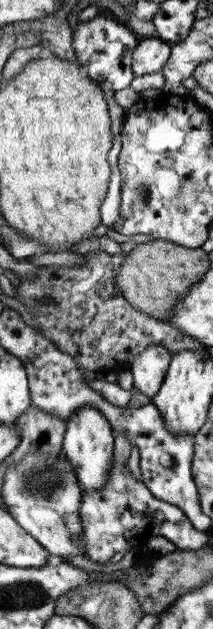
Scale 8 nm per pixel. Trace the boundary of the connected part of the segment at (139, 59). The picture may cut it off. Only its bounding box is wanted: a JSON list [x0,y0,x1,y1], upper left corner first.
[133,36,172,76]

